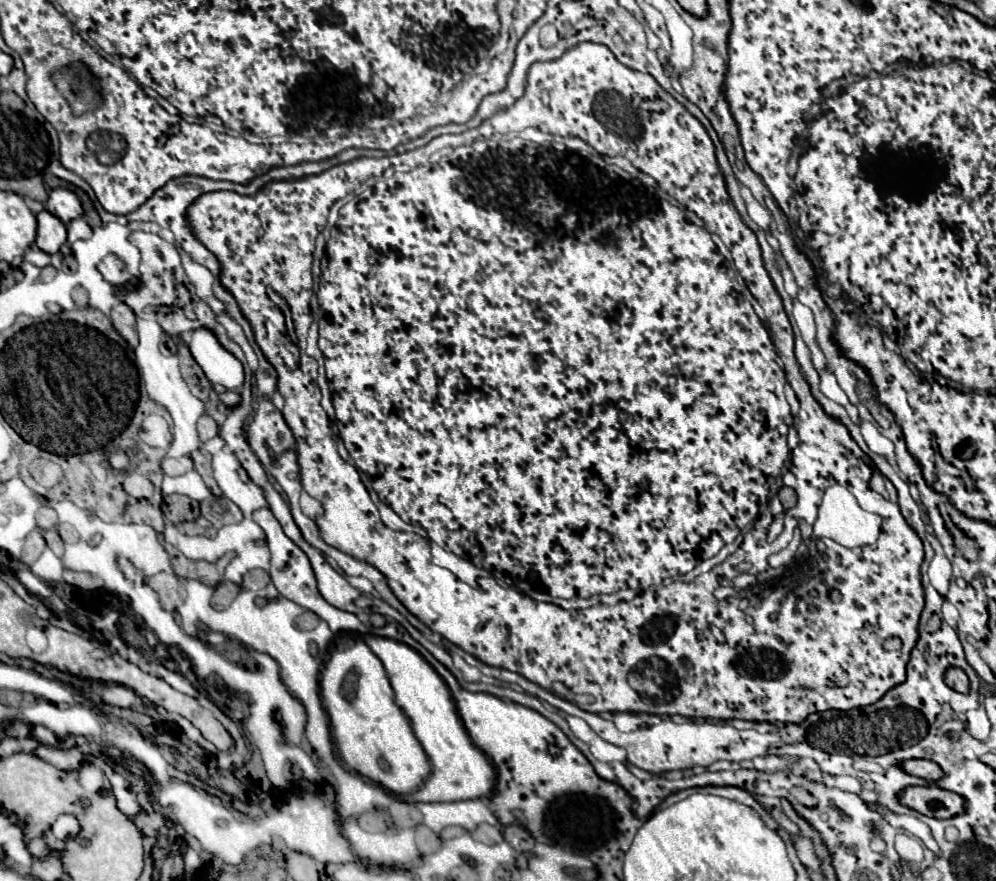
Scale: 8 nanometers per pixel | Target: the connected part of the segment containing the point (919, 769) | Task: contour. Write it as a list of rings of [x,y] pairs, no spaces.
[[[909,760],[909,762],[903,762],[903,770],[913,774],[913,776],[919,776],[919,778],[925,778],[927,782],[937,782],[945,776],[943,768],[935,762],[929,762],[929,760]]]

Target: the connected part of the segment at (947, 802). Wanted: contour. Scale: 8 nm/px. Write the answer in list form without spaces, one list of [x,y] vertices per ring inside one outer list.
[[[911,786],[901,794],[901,804],[933,818],[953,818],[965,812],[965,800],[939,786]]]

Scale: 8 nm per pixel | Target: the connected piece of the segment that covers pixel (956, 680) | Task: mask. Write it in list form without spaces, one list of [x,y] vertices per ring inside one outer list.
[[[949,668],[947,674],[945,674],[945,682],[953,690],[957,690],[961,694],[967,694],[969,692],[969,678],[967,678],[967,674],[961,668]]]

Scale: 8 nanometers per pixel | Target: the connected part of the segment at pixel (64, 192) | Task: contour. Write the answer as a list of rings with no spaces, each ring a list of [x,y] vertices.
[[[67,188],[51,190],[45,208],[49,212],[53,212],[55,216],[59,216],[59,220],[63,220],[63,222],[69,222],[69,220],[83,216],[83,208],[81,208],[77,194],[73,190],[67,190]]]

